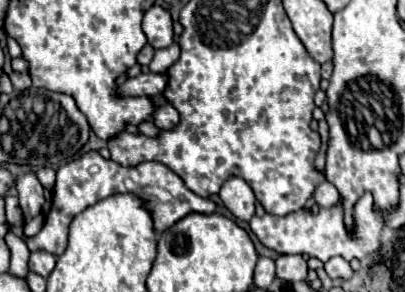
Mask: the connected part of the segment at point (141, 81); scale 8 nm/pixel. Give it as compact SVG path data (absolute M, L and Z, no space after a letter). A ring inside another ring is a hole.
M143 72L135 78L127 78L123 84L115 88L117 96L157 96L165 90L167 76L165 74L153 74Z

